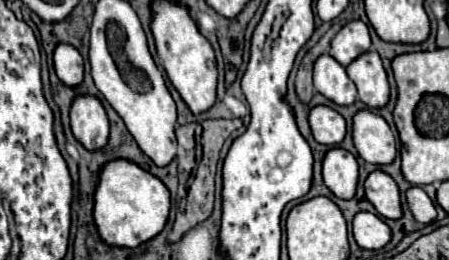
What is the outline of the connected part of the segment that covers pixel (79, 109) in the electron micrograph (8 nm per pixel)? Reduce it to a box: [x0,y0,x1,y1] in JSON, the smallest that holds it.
[70,95,108,151]

